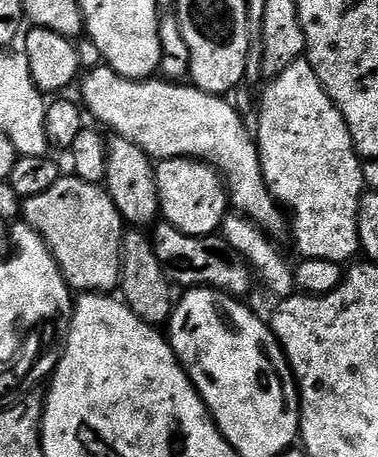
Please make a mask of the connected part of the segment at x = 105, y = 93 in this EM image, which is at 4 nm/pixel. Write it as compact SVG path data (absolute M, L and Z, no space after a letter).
M101 64L94 70L85 71L81 79L82 86L81 105L85 113L90 114L107 131L113 132L124 140L132 140L152 160L165 160L168 158L196 158L217 168L226 184L228 202L237 213L249 218L260 229L265 230L270 238L280 238L288 234L288 218L283 207L275 201L270 190L266 187L261 172L261 160L258 157L258 143L255 135L242 123L238 110L221 94L209 94L198 89L193 84L175 84L169 80L139 80L120 76L109 66Z

